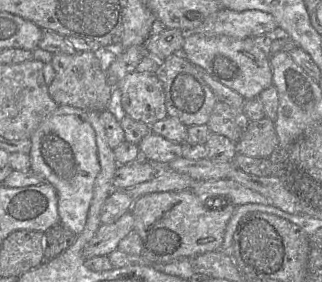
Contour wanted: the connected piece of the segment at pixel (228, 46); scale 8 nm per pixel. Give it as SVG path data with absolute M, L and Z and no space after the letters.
M189 32L185 34L182 54L192 64L246 100L258 97L263 90L273 85L270 57L255 45L253 38L235 39Z

